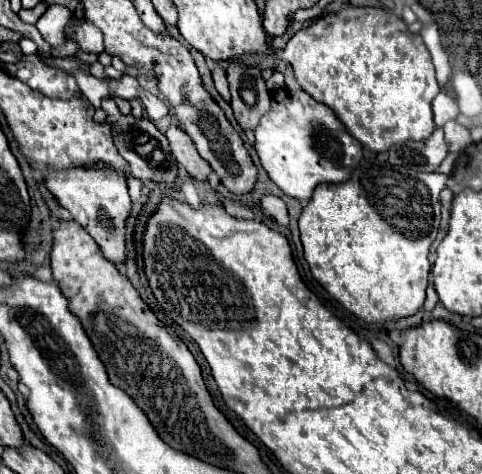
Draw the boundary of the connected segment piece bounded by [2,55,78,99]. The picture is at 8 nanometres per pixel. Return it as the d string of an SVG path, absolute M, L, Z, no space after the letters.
M24 55L18 63L4 63L2 71L18 77L32 89L40 91L50 99L70 99L76 95L78 85L72 75L66 75L54 67L48 67L38 59L38 55Z

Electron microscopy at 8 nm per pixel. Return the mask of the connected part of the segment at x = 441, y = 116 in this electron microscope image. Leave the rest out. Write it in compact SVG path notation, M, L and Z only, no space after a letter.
M438 93L432 101L432 109L434 109L434 123L438 127L442 127L446 121L452 121L458 117L458 103L454 97L446 95L446 93Z

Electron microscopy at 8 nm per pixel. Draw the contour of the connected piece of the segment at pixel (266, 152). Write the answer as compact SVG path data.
M280 89L272 95L272 107L270 111L260 119L256 131L254 131L256 143L256 155L260 159L260 165L266 169L268 177L290 197L308 201L312 197L314 187L320 181L328 183L340 183L346 181L352 173L352 167L360 161L362 157L362 145L346 131L346 127L340 123L340 119L332 113L330 107L324 103L318 103L312 99L308 93L300 91L300 95L290 93L288 89Z

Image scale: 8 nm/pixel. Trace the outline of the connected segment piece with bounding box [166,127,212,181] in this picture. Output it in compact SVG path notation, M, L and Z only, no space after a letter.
M168 127L166 137L170 141L170 149L172 149L172 155L176 157L176 161L190 173L190 177L194 181L204 181L212 169L198 155L198 151L194 149L190 137L180 127Z

